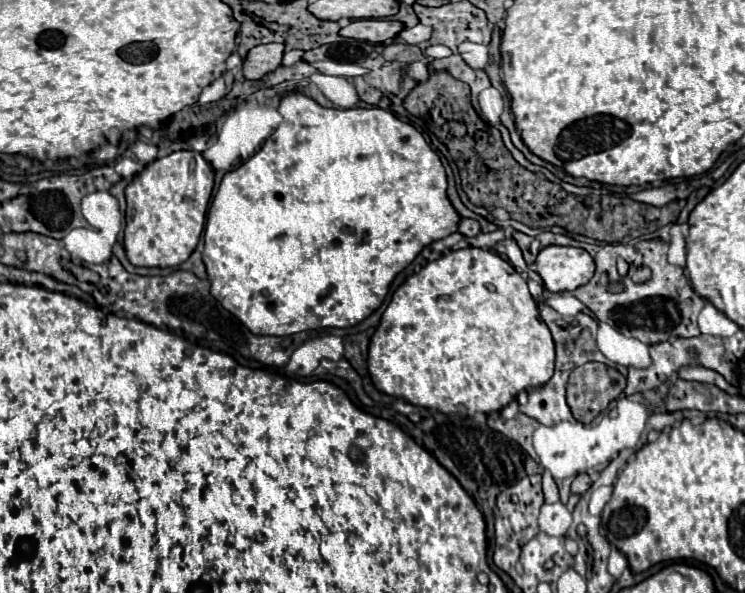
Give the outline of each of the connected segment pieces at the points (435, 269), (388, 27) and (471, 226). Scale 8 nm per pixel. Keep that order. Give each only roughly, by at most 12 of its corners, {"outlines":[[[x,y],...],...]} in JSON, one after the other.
{"outlines":[[[466,247],[392,295],[377,389],[494,413],[554,373],[522,275]],[[358,19],[342,37],[388,43],[404,29],[390,19]],[[460,219],[458,233],[476,237],[480,225],[474,219]]]}

